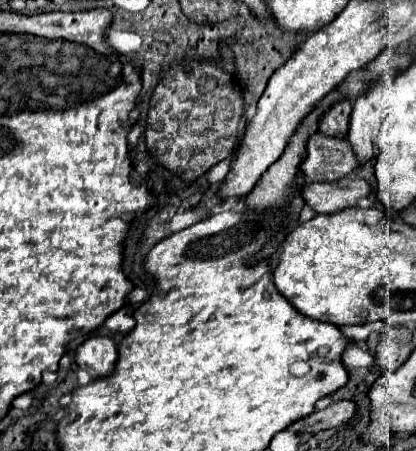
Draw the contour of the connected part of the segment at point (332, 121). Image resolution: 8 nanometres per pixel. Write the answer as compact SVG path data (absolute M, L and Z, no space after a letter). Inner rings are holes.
M340 100L338 104L334 104L320 120L320 132L324 132L326 136L340 136L340 134L348 134L348 120L350 120L350 112L352 112L352 104L348 100Z

